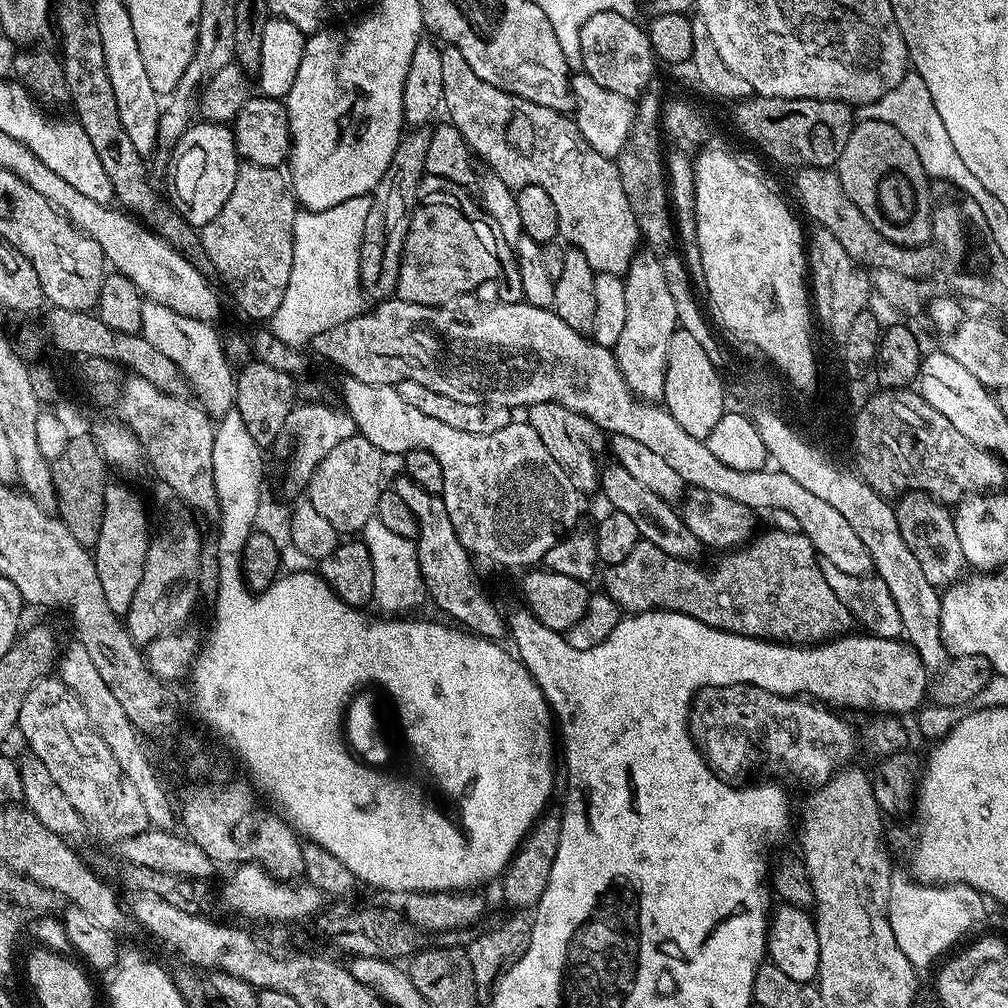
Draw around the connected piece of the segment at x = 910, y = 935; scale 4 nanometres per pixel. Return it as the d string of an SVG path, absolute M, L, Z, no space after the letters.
M900 872L893 873L890 894L887 896L887 914L895 941L916 968L932 963L954 945L983 918L986 906L988 904L983 893L968 884L931 885Z

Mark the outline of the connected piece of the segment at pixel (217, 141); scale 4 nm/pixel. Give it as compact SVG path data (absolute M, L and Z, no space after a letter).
M193 122L178 138L172 156L172 196L170 203L176 213L188 225L197 230L205 228L214 218L218 218L218 210L226 206L226 198L230 198L230 190L234 190L234 178L238 178L238 170L242 163L236 153L234 134L228 124L211 122Z

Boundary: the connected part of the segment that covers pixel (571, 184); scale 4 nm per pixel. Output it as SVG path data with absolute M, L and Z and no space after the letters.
M451 46L441 47L440 53L442 54L442 90L444 91L444 103L442 105L443 111L448 111L447 119L452 125L462 134L462 138L466 138L469 148L473 153L480 157L489 164L491 173L500 178L502 182L506 183L506 186L510 189L518 189L522 186L538 185L542 186L546 190L550 198L553 199L554 206L558 209L558 226L559 237L568 242L569 245L581 250L585 255L586 260L590 263L590 266L594 272L616 274L618 276L627 272L629 264L638 251L638 247L641 241L641 234L636 224L634 215L630 209L628 198L622 190L622 183L620 181L620 174L618 174L618 168L615 161L611 157L604 156L601 152L594 150L586 138L584 138L582 132L578 130L576 121L573 117L566 115L565 113L558 112L556 110L550 110L549 107L539 106L536 102L530 102L529 99L524 99L520 95L513 92L506 92L501 88L495 88L491 86L490 82L482 82L482 78L478 78L478 74L474 74L474 70L470 70L470 66L466 62L466 58L462 58L462 50Z

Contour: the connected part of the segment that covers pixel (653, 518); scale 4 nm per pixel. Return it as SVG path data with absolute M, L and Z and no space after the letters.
M615 462L603 465L599 487L602 492L604 488L605 498L612 503L609 505L615 511L626 514L633 520L634 526L638 526L641 540L654 542L654 546L658 546L658 550L663 550L666 554L683 560L695 561L696 555L702 552L700 540L694 538L694 534L690 534L690 530L680 518L679 511L669 501L658 498L658 494L654 494L654 490L649 490L642 482L638 482L638 478L634 478L634 474L630 474L630 470L626 470Z

